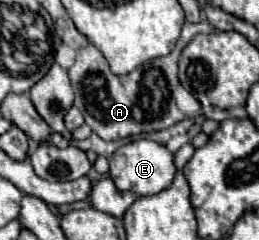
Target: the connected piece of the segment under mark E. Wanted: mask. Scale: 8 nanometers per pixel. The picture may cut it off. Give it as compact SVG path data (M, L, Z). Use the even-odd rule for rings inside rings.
M135 140L135 142L129 142L121 148L117 148L113 158L109 160L109 164L111 164L109 176L115 182L115 186L119 190L135 192L137 196L159 194L161 190L171 186L175 172L177 172L175 162L173 162L173 154L163 144L153 142L153 140Z

